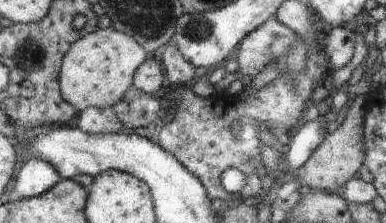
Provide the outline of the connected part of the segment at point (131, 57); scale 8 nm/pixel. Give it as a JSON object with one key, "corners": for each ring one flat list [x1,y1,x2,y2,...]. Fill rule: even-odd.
{"corners":[[97,29,72,43,61,63,60,89,62,96,78,113,88,107,112,107,133,86,138,67,148,58,146,51,130,35,115,30]]}

